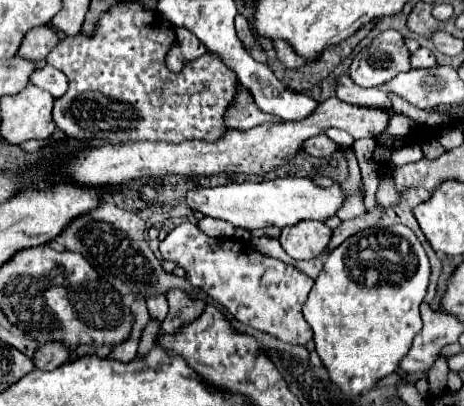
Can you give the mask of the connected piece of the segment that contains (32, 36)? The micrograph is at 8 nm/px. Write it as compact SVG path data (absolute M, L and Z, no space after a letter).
M45 25L35 27L25 35L17 55L23 59L29 59L33 63L39 63L39 61L45 61L45 57L57 43L59 43L59 39L49 27L45 27Z

